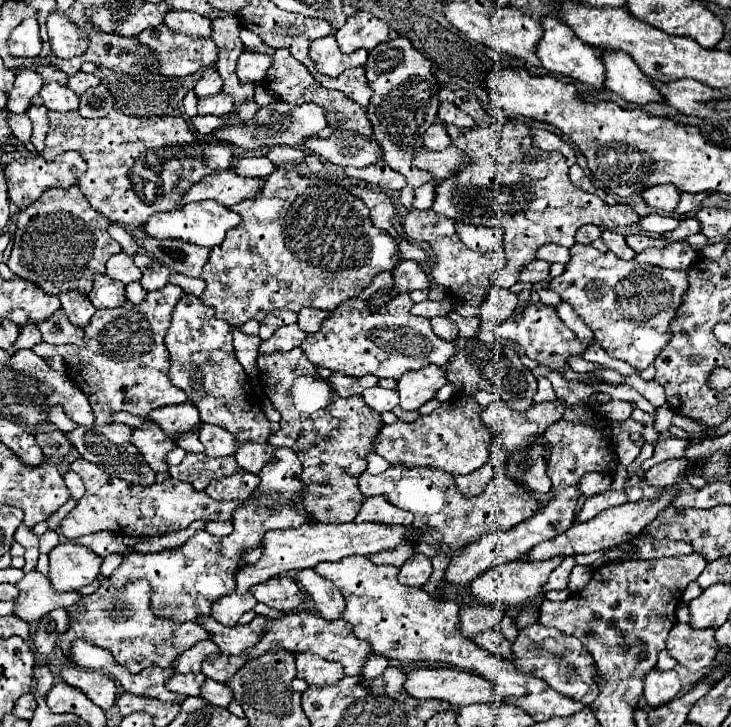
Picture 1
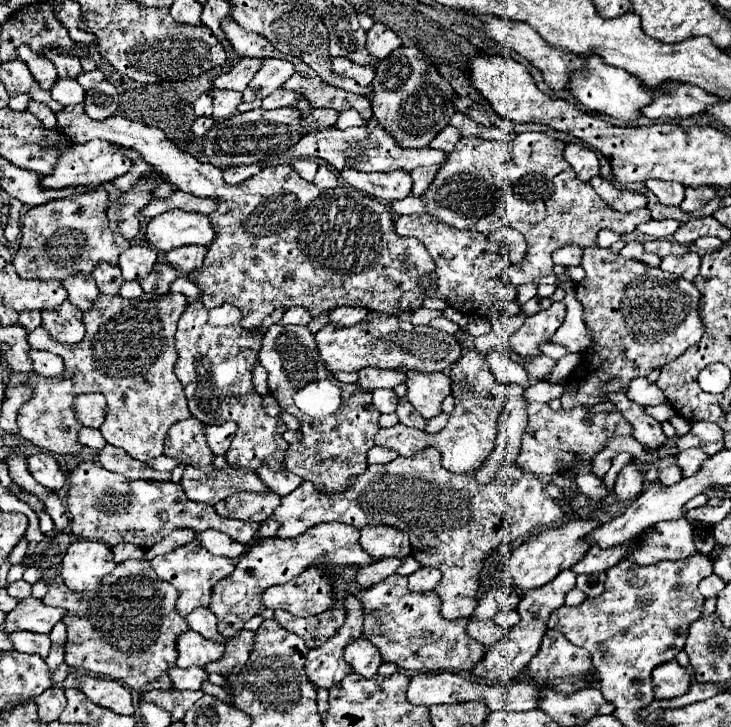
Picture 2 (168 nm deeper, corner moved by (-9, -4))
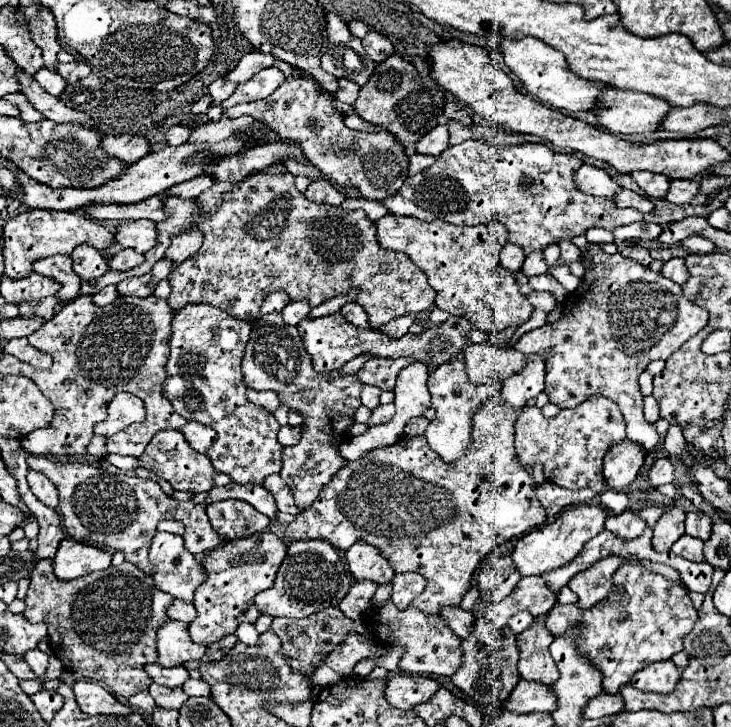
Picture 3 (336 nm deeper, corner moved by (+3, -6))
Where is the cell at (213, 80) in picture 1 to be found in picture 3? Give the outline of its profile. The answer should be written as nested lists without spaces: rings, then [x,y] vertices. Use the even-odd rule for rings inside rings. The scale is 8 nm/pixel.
[[[248,52],[240,58],[238,66],[228,72],[224,76],[224,80],[230,80],[234,84],[242,84],[242,82],[248,82],[256,72],[268,68],[274,64],[274,56],[272,54],[262,54],[262,52]]]

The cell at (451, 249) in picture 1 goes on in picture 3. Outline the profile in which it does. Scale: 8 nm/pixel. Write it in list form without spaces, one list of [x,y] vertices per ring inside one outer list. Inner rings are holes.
[[[386,214],[376,222],[378,228],[378,242],[386,250],[398,250],[412,258],[426,274],[430,286],[436,290],[436,306],[440,310],[446,310],[452,316],[464,316],[468,318],[478,330],[482,332],[500,332],[508,326],[518,326],[526,322],[532,314],[532,306],[526,300],[526,296],[520,294],[520,288],[516,284],[516,278],[500,266],[500,250],[506,242],[506,226],[500,222],[488,222],[478,226],[454,226],[444,220],[434,222],[422,222],[418,218],[406,218],[406,216],[394,216]]]

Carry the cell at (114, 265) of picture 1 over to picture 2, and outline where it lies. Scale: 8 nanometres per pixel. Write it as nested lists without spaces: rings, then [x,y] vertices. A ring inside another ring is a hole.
[[[130,246],[120,254],[120,270],[124,280],[142,280],[156,262],[156,250],[146,246]]]

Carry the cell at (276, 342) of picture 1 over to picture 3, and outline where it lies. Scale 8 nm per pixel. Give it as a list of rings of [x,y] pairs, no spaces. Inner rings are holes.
[[[348,292],[348,294],[342,294],[338,298],[330,298],[330,300],[322,302],[320,306],[312,308],[310,314],[308,314],[308,318],[322,318],[322,316],[328,316],[328,314],[336,314],[344,304],[354,302],[354,296],[356,296],[356,292]]]

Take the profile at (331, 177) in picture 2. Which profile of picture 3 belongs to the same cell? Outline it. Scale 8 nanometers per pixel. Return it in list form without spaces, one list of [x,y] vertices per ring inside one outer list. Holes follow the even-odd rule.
[[[318,178],[318,180],[312,180],[310,186],[306,188],[304,196],[308,200],[314,200],[314,202],[326,202],[326,204],[342,204],[346,200],[346,196],[336,188],[332,186],[332,182],[324,180],[324,178]]]

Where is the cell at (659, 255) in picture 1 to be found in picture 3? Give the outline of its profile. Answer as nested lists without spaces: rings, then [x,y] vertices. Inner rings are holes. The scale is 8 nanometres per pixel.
[[[670,258],[668,262],[664,262],[662,274],[664,274],[666,278],[670,278],[672,282],[680,284],[680,286],[690,278],[690,274],[688,274],[688,270],[686,270],[682,258]]]

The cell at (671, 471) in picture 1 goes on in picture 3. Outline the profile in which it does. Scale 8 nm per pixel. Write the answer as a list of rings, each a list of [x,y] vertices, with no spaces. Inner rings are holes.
[[[660,458],[660,460],[656,460],[656,464],[652,466],[648,476],[650,476],[650,484],[652,486],[674,482],[674,466],[670,464],[668,458]]]

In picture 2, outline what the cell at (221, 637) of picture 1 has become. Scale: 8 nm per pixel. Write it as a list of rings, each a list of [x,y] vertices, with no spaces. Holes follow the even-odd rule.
[[[196,608],[196,610],[192,610],[184,620],[188,622],[188,626],[190,626],[194,632],[202,634],[204,638],[210,638],[210,640],[214,640],[214,642],[226,642],[226,640],[218,634],[218,630],[216,630],[216,616],[214,616],[208,608]]]

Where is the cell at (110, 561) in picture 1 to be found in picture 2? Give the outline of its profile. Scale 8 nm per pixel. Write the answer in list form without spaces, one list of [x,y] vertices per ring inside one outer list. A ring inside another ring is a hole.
[[[128,542],[116,544],[116,546],[112,548],[112,552],[114,552],[114,560],[116,560],[116,562],[122,562],[122,560],[126,560],[126,558],[142,558],[142,556],[144,556],[144,550],[142,550],[140,546],[128,544]]]

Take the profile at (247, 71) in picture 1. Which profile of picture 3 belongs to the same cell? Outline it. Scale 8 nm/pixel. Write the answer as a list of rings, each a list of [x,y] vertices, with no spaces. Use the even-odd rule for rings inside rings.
[[[276,66],[264,68],[256,76],[252,76],[248,82],[238,84],[236,92],[222,104],[222,108],[226,110],[240,102],[254,102],[254,100],[268,98],[268,94],[272,94],[282,82],[284,82],[284,74]]]

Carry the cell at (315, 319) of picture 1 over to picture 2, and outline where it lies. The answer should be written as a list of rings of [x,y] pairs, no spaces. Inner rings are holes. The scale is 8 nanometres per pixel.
[[[340,306],[336,310],[332,310],[330,314],[330,322],[338,324],[338,326],[350,326],[360,322],[364,316],[368,314],[366,308],[352,308],[352,306]]]

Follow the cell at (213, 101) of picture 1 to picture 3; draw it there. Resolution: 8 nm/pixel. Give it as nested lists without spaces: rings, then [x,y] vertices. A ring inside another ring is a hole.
[[[224,78],[214,80],[214,82],[208,86],[208,94],[210,94],[210,98],[212,98],[212,106],[220,106],[226,98],[230,98],[232,92],[234,92],[234,88],[236,88],[236,84],[226,82]]]

